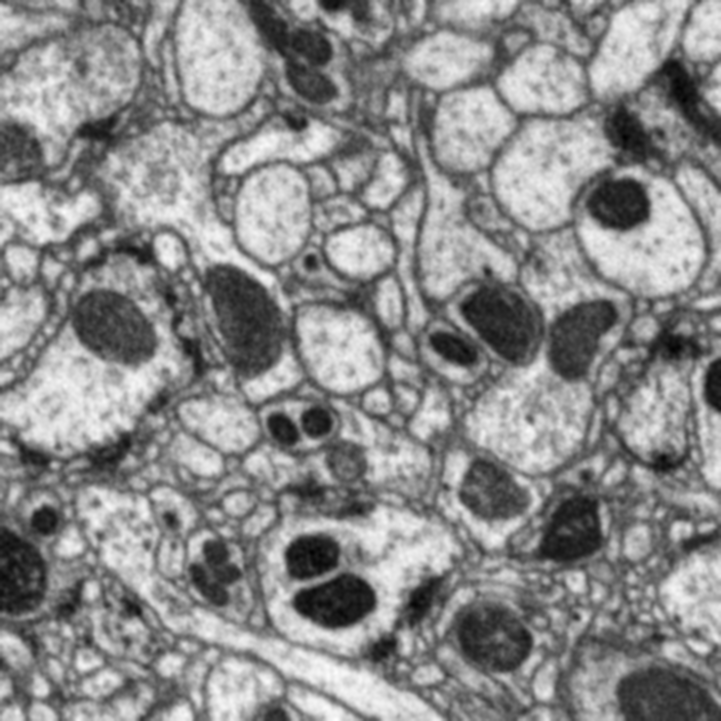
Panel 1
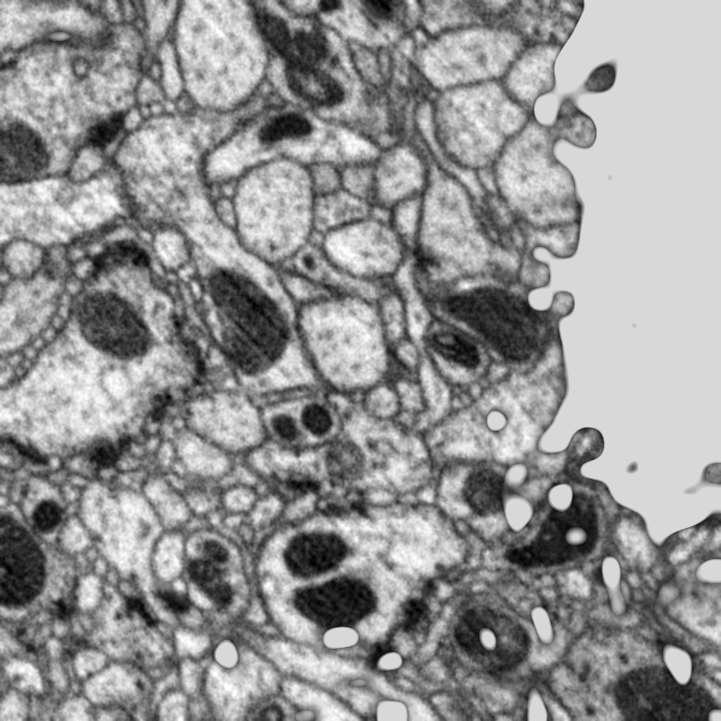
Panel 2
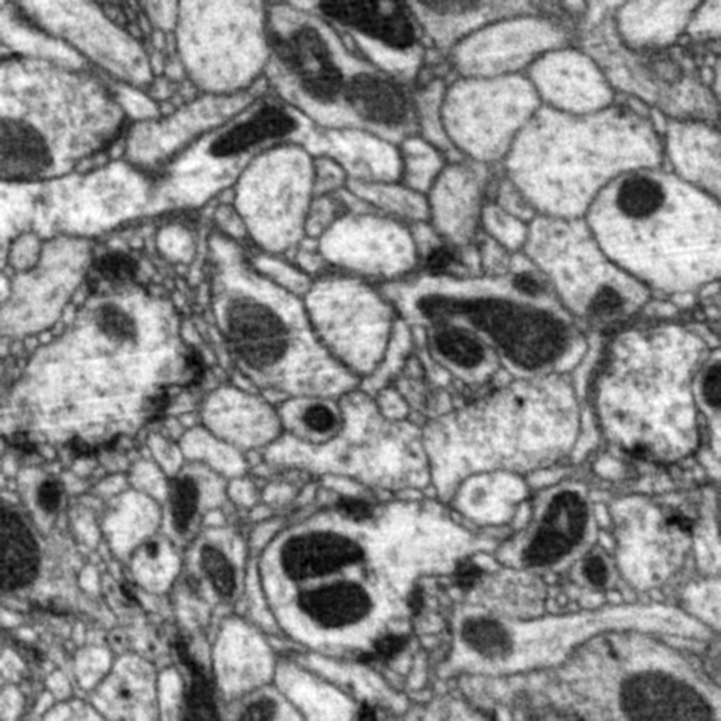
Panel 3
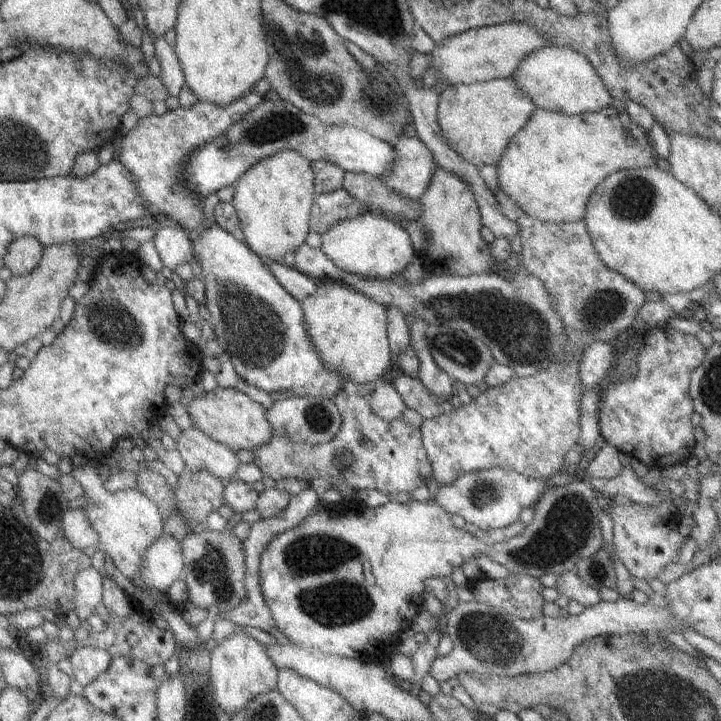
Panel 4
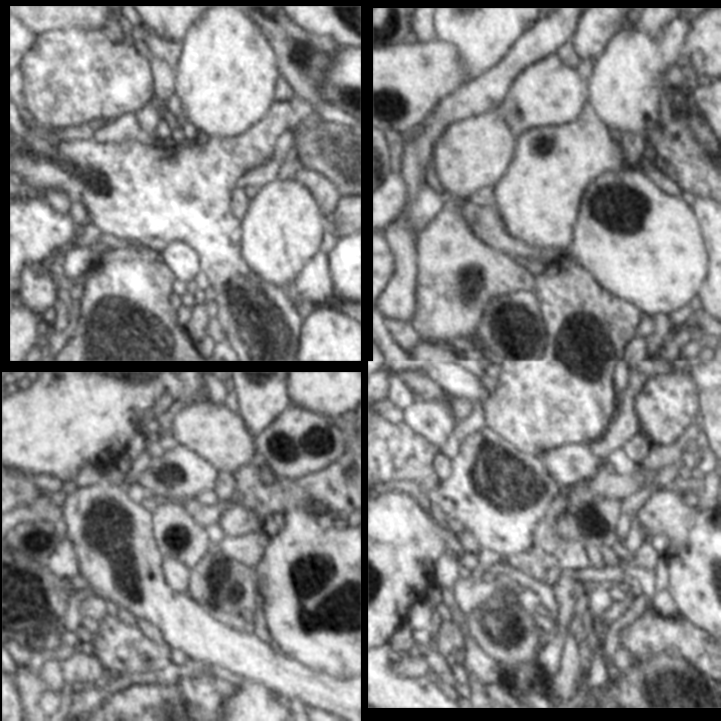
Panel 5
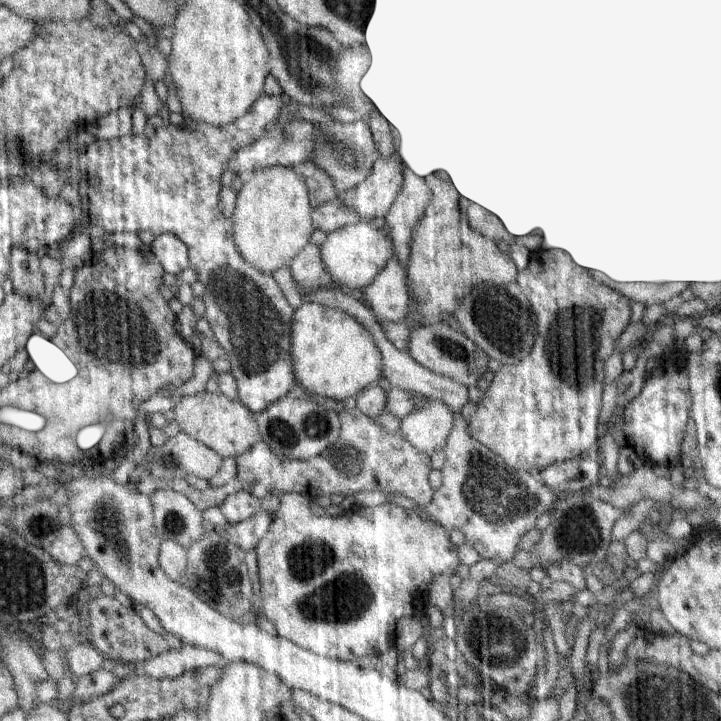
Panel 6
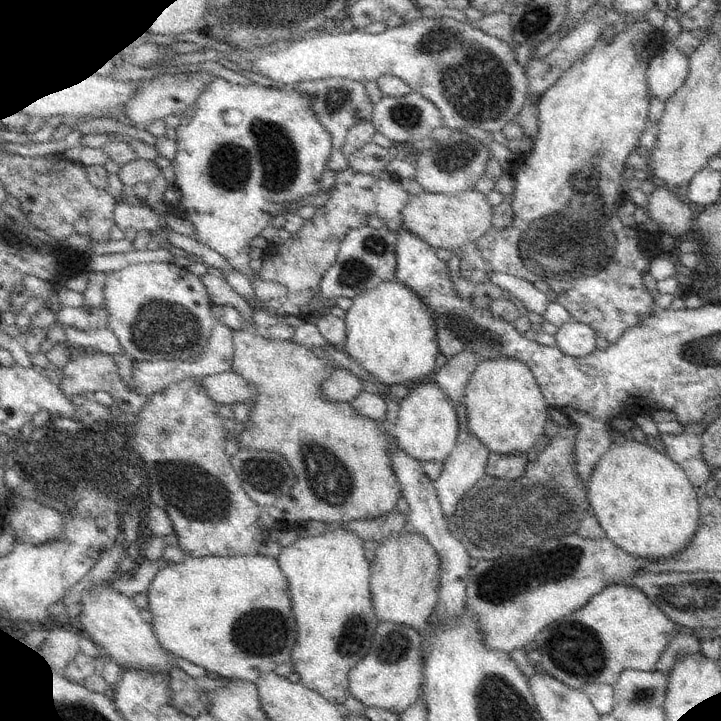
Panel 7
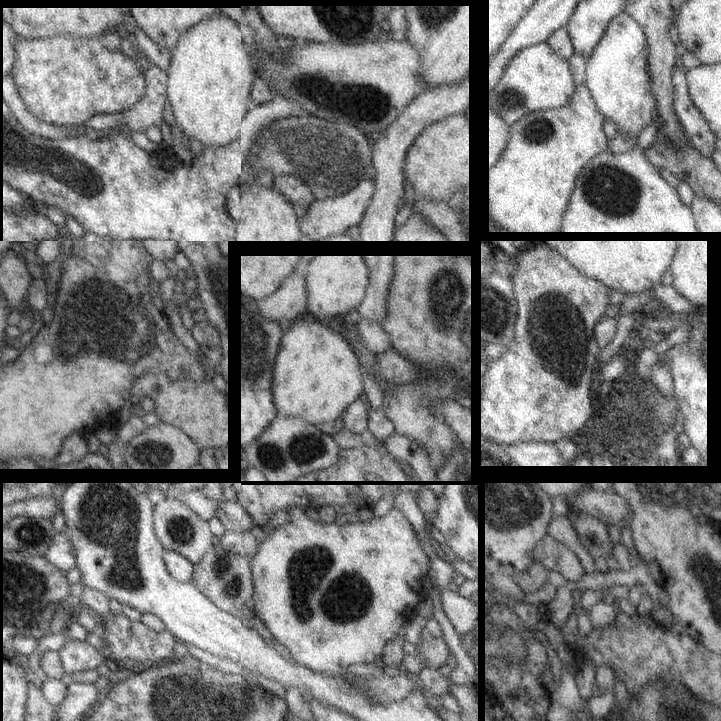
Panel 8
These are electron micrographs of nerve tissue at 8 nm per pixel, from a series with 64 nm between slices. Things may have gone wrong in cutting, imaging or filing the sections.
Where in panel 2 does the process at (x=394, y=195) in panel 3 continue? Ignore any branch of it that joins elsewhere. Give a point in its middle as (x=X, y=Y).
(x=359, y=181)

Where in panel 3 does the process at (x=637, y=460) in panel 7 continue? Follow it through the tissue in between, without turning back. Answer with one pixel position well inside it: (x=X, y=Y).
(x=218, y=32)

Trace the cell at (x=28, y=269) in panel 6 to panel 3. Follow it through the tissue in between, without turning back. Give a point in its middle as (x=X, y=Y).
(x=23, y=254)

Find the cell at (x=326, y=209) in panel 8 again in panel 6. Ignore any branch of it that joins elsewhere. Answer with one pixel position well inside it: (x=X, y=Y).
(x=373, y=198)

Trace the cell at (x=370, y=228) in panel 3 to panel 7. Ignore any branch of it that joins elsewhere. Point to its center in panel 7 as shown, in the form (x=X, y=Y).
(x=428, y=427)

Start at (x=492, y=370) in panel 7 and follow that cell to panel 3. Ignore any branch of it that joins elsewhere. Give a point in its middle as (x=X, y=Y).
(x=272, y=196)

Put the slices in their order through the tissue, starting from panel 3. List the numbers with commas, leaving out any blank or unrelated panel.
3, 4, 2, 1, 6, 5, 8, 7

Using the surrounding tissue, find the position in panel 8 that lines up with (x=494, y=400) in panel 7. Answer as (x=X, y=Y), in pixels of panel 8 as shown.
(x=265, y=265)

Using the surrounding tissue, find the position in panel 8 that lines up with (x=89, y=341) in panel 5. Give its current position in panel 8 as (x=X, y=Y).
(x=66, y=323)

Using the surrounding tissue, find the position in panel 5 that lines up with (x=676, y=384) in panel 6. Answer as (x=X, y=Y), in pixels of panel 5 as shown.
(x=683, y=371)

